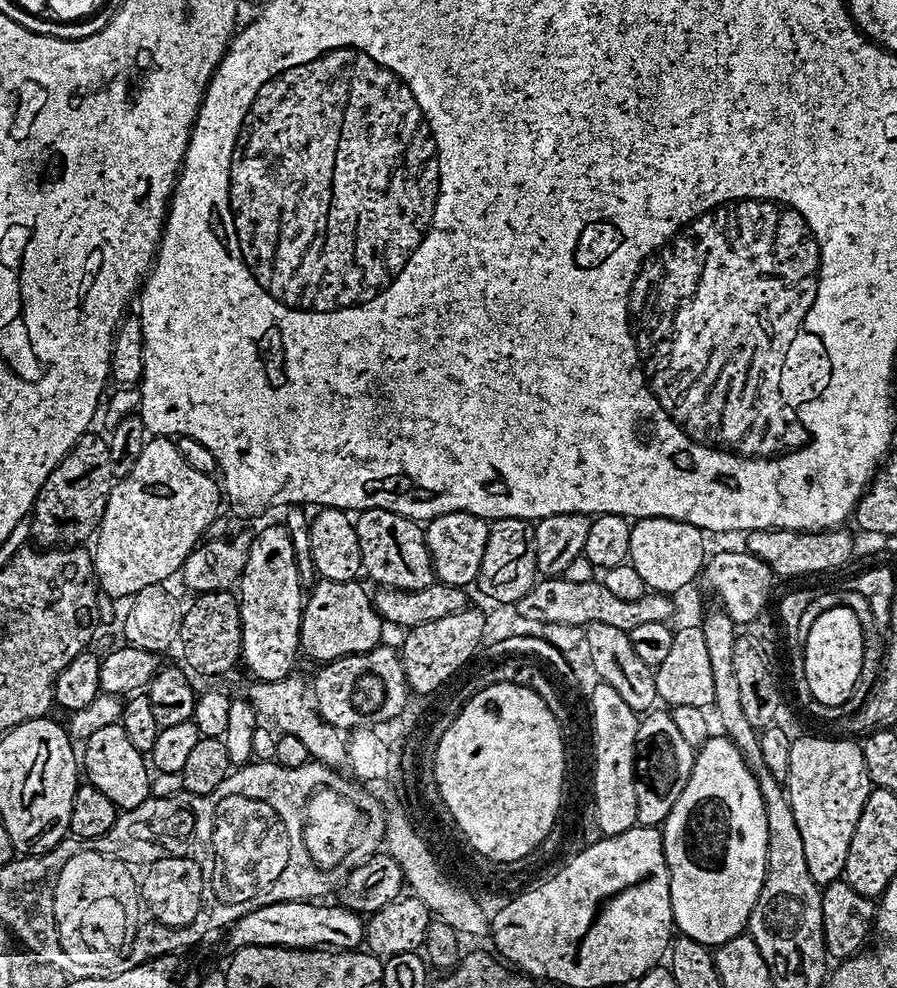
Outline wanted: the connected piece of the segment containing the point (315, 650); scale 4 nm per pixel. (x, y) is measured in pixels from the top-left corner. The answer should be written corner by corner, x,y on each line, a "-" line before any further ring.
317,579
311,585
312,592
310,588
304,602
304,611
300,613
300,652
303,655
308,655
312,660
320,660
319,662
329,662
343,656
361,655
381,643
380,635
386,629
386,624
377,612
369,590
367,592
360,583
359,579
346,582

